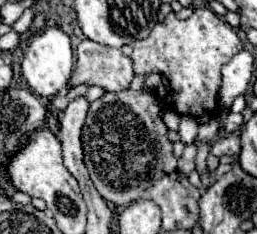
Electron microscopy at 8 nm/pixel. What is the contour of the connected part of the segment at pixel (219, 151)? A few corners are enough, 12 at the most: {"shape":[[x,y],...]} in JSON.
{"shape":[[228,134],[212,144],[214,156],[238,156],[240,136]]}

